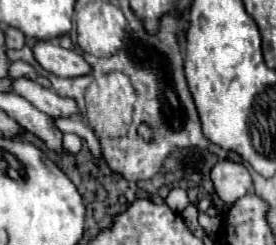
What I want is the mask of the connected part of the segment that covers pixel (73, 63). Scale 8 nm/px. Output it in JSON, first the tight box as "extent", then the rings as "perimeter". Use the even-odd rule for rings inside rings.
{"extent":[33,38,91,78],"perimeter":[[[57,38],[37,41],[33,48],[35,60],[47,70],[61,78],[75,78],[91,74],[91,66],[75,50],[61,48]]]}

